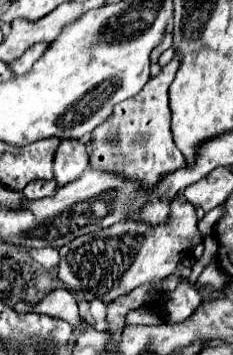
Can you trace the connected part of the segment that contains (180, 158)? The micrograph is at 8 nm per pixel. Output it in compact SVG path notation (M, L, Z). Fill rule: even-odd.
M174 55L174 59L166 67L162 67L162 71L156 77L152 77L134 99L118 103L112 115L92 131L90 167L120 173L138 183L136 195L144 199L144 205L138 211L130 211L126 215L126 219L130 221L142 221L154 226L162 225L170 219L172 199L150 197L150 191L162 181L164 175L186 165L182 151L172 141L170 107L168 107L168 87L176 77L178 67L180 67L180 55Z

